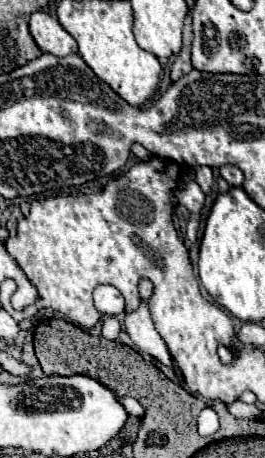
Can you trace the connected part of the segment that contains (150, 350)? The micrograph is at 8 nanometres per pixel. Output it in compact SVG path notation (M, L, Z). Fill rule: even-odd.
M140 280L140 306L134 312L126 312L124 316L124 330L132 338L132 342L148 356L156 358L158 362L170 366L170 352L158 332L152 326L152 316L148 310L148 298L152 296L154 286L150 280Z

